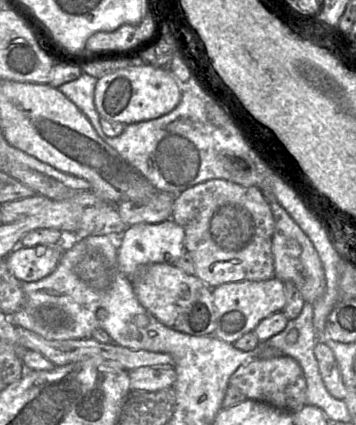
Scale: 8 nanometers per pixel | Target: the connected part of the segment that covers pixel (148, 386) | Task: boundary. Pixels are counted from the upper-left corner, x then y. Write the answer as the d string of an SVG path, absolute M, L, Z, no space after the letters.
M173 365L144 366L129 371L130 389L158 391L173 387L176 372Z

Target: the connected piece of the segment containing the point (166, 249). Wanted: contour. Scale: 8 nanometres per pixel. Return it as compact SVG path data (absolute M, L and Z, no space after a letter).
M172 218L155 224L134 224L124 231L123 241L117 253L117 269L131 279L132 275L145 265L174 264L184 250L184 229Z

